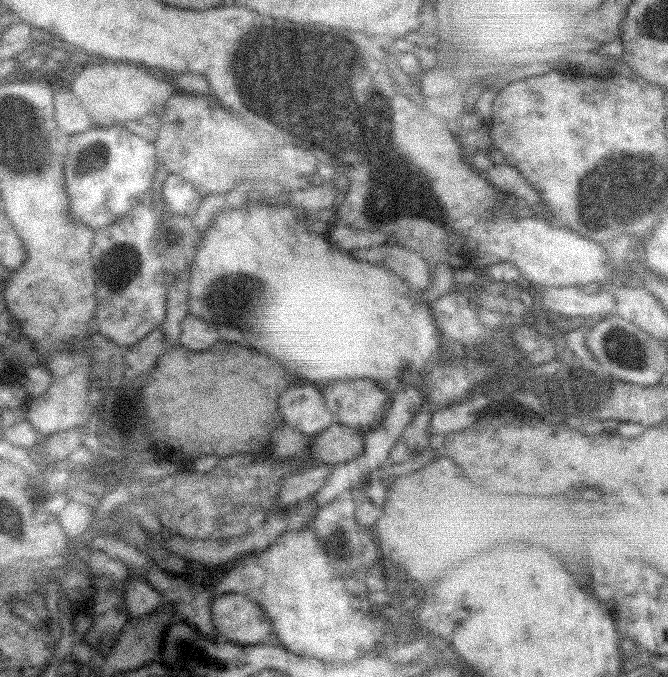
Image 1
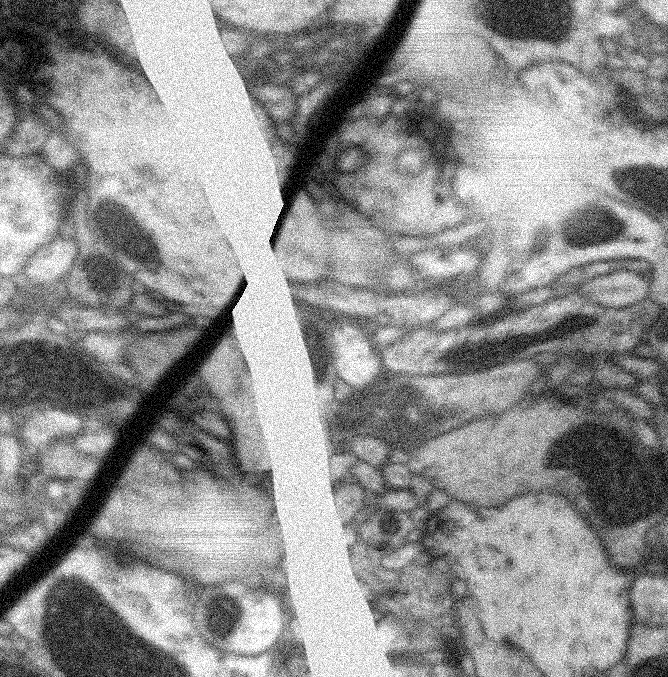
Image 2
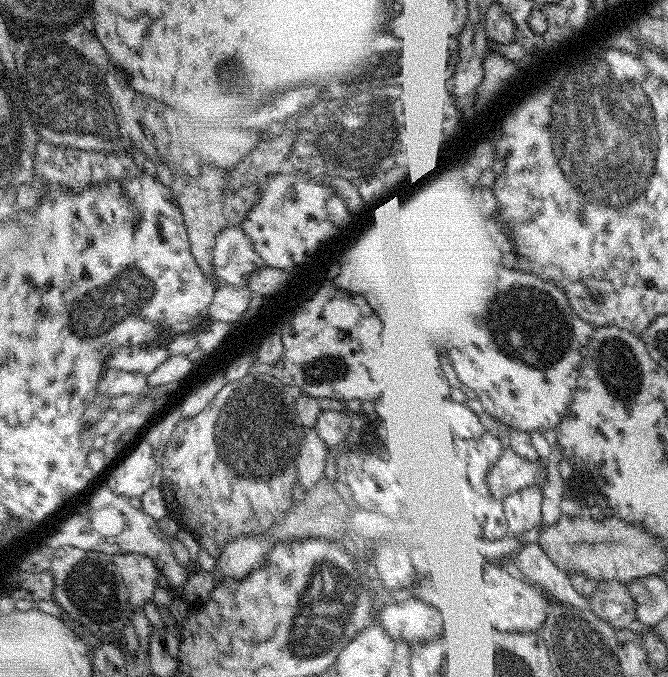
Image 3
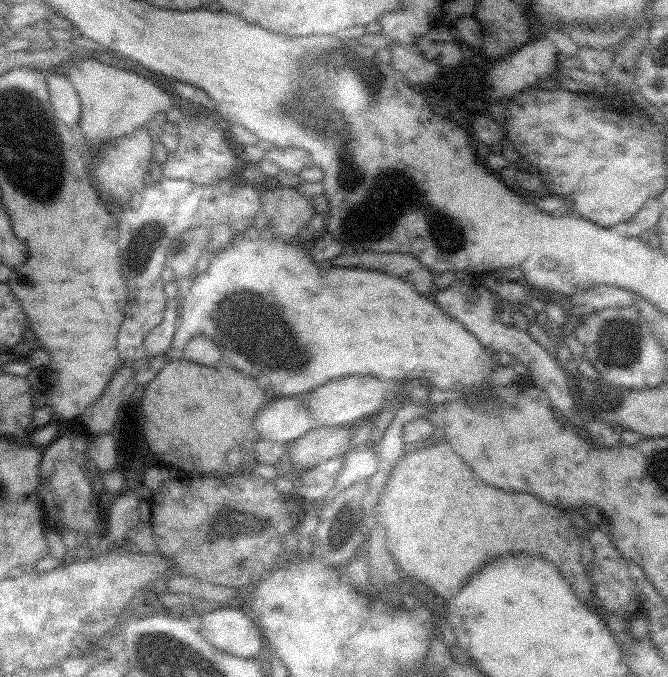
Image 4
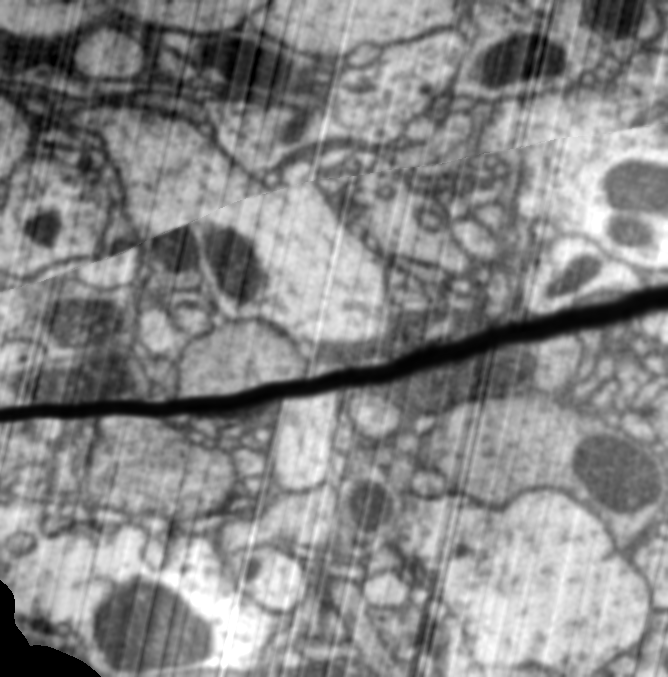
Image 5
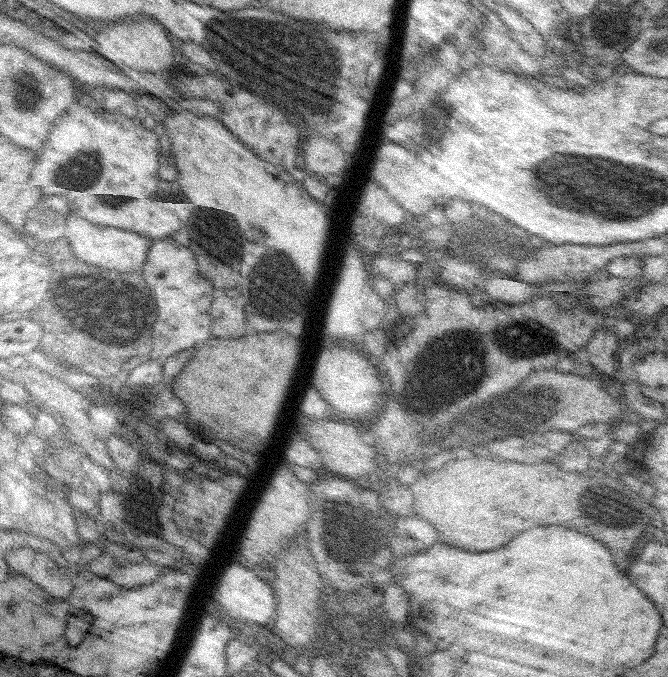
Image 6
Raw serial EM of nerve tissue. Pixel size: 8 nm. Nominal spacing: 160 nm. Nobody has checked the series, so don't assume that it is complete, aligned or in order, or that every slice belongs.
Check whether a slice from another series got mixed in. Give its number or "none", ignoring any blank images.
3

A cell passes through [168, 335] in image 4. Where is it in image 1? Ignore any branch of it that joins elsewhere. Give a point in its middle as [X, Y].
[140, 359]

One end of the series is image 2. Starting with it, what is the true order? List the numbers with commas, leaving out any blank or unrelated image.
2, 5, 6, 1, 4

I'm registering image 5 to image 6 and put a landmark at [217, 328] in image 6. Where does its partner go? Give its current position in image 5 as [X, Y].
[193, 336]

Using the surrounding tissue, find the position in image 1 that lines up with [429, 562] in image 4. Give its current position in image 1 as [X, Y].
[421, 571]

